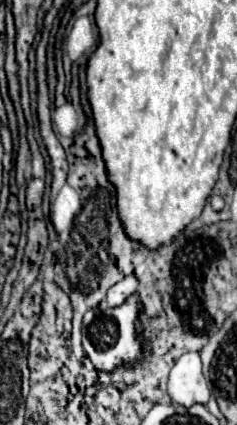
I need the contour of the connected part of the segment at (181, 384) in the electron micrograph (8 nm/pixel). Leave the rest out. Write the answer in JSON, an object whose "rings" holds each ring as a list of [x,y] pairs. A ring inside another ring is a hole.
{"rings":[[[185,353],[177,359],[175,367],[169,373],[167,393],[173,403],[179,403],[183,407],[191,407],[197,403],[207,405],[211,393],[201,373],[199,353]]]}

